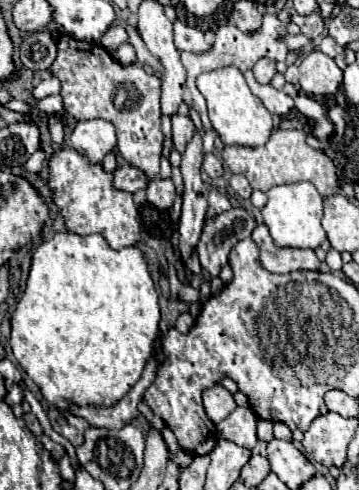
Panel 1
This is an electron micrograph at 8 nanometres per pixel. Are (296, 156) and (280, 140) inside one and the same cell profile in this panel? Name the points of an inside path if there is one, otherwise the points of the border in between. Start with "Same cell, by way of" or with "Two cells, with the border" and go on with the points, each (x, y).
Same cell, by way of (285, 151)

